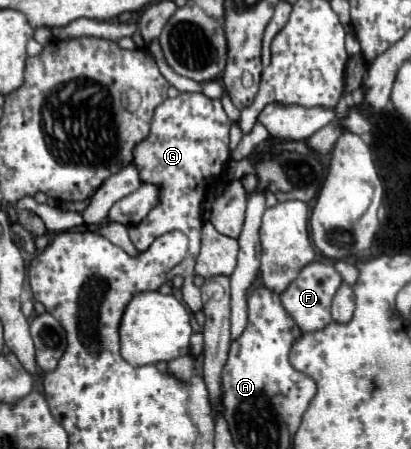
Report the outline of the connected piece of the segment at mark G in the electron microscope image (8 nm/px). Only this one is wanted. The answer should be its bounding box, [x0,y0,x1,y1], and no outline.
[130,93,232,313]

